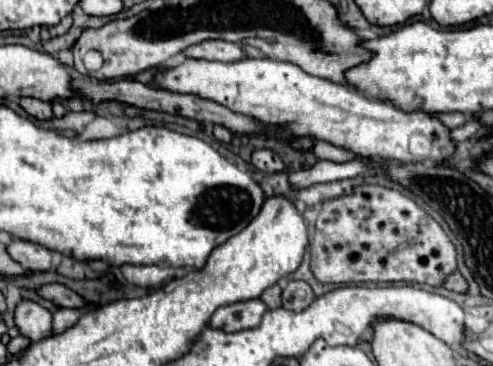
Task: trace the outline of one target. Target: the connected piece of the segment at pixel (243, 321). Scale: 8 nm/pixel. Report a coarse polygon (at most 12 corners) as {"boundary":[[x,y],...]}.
{"boundary":[[259,299],[219,307],[207,327],[253,329],[267,307]]}

